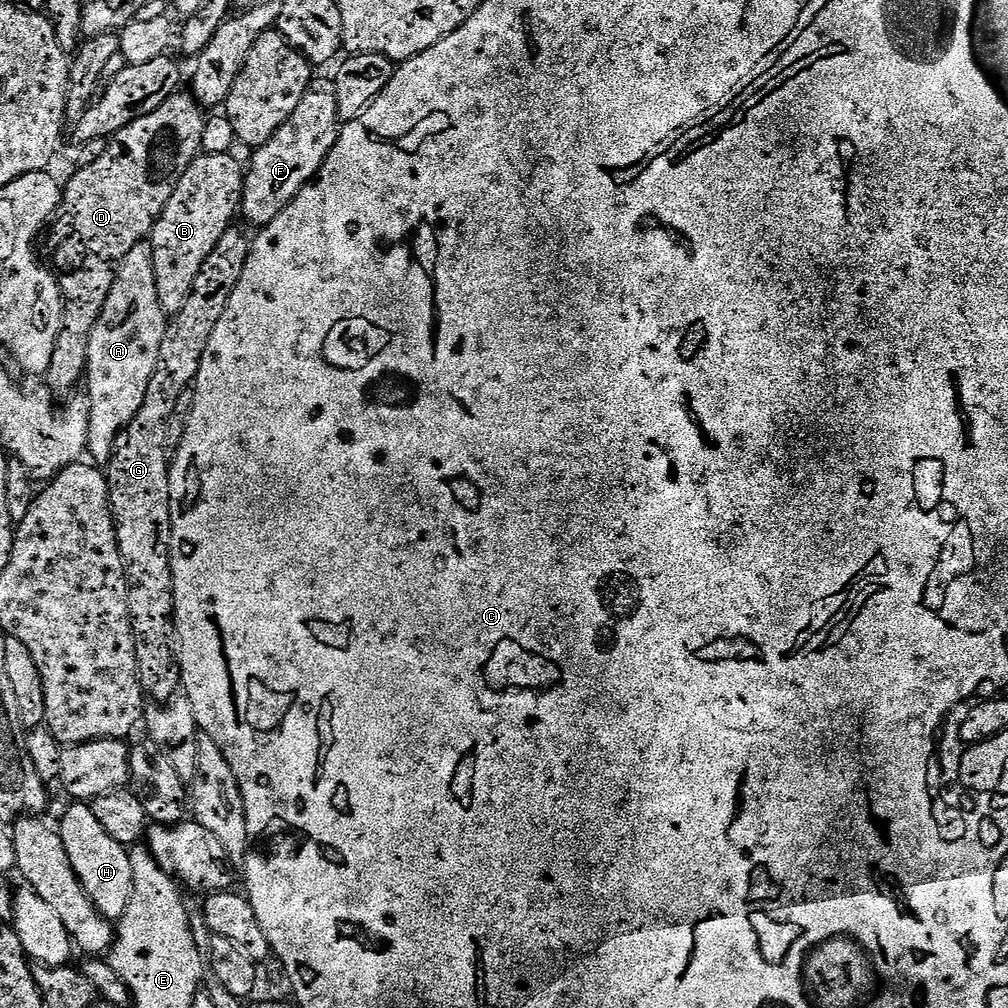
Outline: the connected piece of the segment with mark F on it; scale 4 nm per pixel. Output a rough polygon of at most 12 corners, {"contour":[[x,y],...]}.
{"contour":[[313,78],[251,153],[239,211],[259,230],[316,178],[341,127]]}

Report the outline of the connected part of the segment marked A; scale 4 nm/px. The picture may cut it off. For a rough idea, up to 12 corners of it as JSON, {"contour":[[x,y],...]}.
{"contour":[[152,245],[116,265],[88,371],[88,447],[107,465],[168,320]]}

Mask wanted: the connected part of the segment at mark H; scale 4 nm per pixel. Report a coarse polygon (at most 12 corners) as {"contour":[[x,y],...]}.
{"contour":[[91,807],[58,823],[70,866],[101,916],[116,922],[132,893],[129,849]]}

